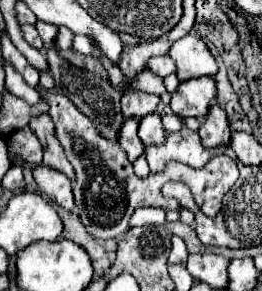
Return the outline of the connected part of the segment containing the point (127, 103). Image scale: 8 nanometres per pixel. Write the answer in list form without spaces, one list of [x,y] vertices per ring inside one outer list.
[[[128,90],[121,98],[121,113],[124,121],[129,117],[142,118],[153,113],[160,101],[160,97],[145,92]]]

